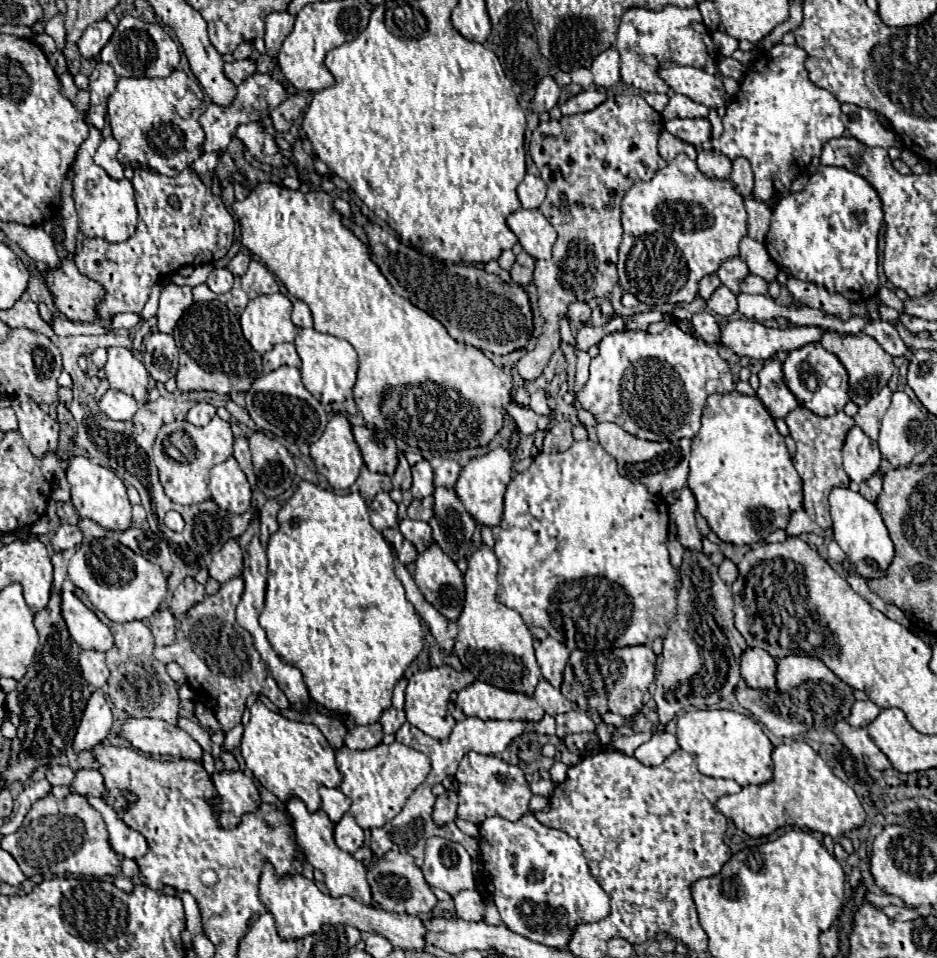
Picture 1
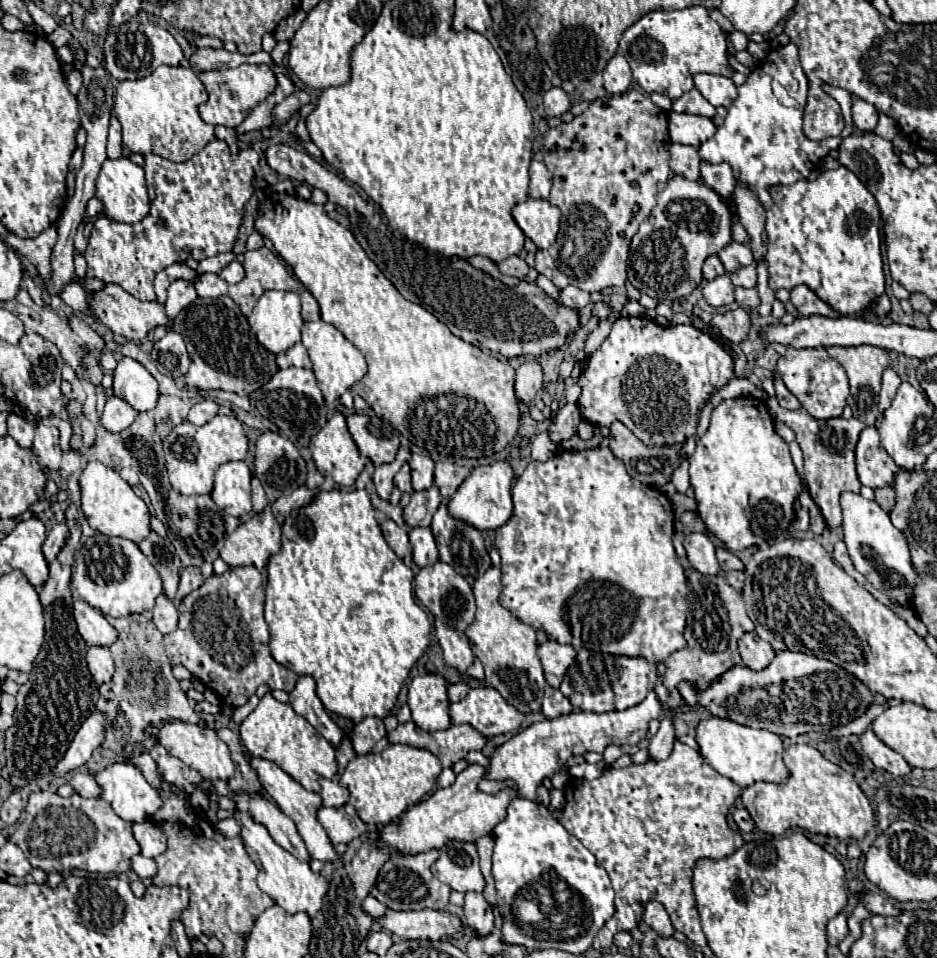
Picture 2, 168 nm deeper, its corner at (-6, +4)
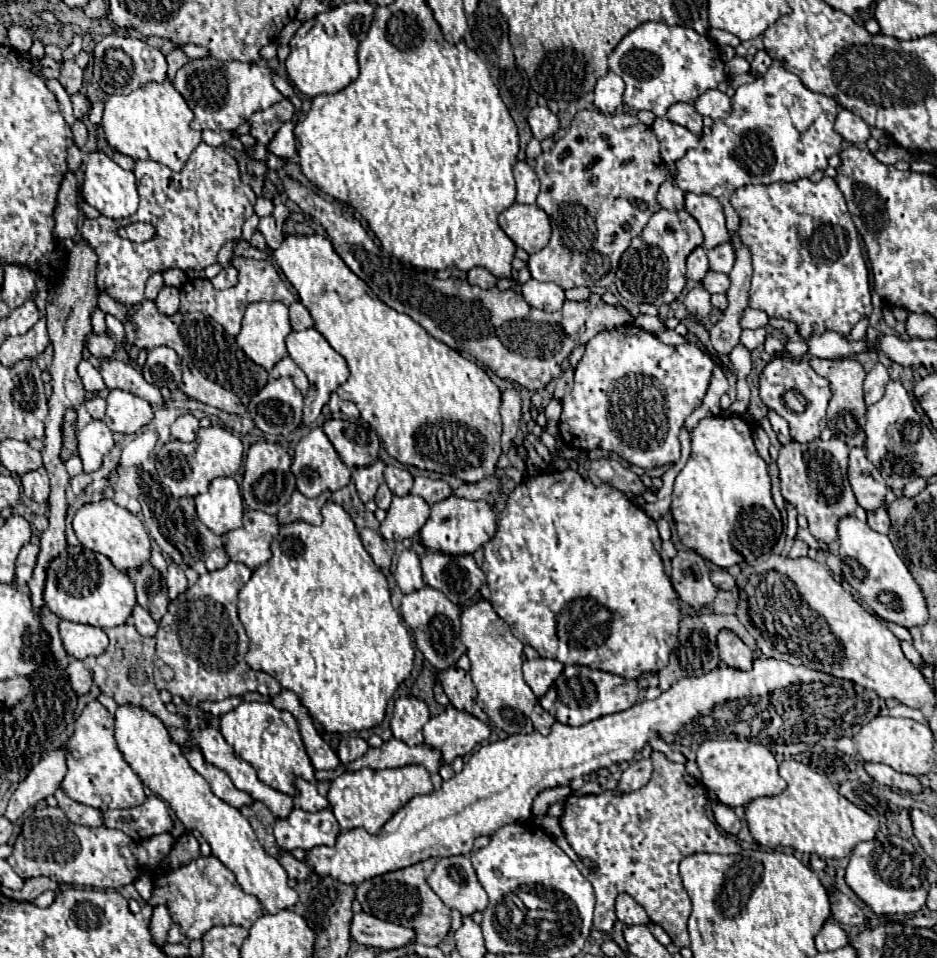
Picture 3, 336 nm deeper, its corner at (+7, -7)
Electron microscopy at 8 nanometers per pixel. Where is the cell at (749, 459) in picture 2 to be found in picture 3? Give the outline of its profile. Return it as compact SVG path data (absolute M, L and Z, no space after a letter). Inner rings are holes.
M709 416L703 418L697 428L691 432L691 456L685 468L675 478L671 514L677 526L677 534L683 546L695 550L703 558L711 560L721 568L729 568L739 558L739 546L753 552L753 556L761 556L771 552L775 546L783 524L781 514L773 504L771 496L771 476L765 460L757 454L753 444L753 432L749 424L739 416Z

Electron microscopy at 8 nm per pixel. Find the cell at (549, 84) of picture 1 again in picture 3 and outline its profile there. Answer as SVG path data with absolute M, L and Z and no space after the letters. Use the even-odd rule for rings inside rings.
M535 106L529 116L527 122L531 126L531 132L537 140L543 140L547 136L553 136L559 130L559 120L557 116L547 108L547 106Z

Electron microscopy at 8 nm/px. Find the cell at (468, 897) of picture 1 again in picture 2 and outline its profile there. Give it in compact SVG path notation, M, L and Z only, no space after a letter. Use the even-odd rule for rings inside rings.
M466 893L464 917L476 937L488 937L494 931L494 913L482 893Z

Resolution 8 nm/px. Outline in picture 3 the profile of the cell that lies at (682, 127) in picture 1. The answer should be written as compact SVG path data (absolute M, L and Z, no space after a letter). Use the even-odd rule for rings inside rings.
M655 118L651 130L655 132L659 144L661 144L661 158L667 166L675 164L687 150L695 148L699 144L699 136L689 132L687 128L669 122L667 118Z

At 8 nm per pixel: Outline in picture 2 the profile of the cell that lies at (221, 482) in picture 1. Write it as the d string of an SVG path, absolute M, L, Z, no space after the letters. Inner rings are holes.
M230 461L218 467L212 499L214 503L234 517L246 517L252 511L250 503L252 471L244 461Z

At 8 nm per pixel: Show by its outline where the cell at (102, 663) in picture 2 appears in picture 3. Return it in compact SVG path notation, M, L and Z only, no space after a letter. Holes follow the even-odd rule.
M71 660L71 664L67 666L65 670L69 674L69 680L71 680L71 686L77 694L87 694L91 690L91 684L93 684L93 674L91 670L81 662L81 660Z

